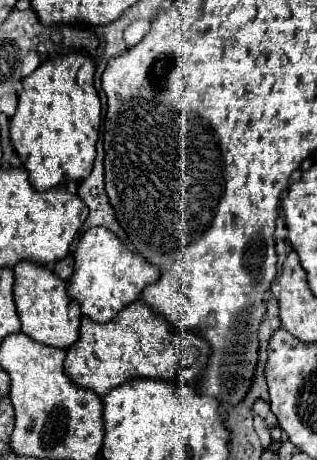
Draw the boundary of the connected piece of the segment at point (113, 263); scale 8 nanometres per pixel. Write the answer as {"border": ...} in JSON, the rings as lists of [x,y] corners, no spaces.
{"border":[[[103,226],[89,228],[81,236],[73,252],[73,258],[75,266],[67,290],[71,298],[81,302],[83,316],[89,316],[95,322],[109,322],[111,318],[115,318],[117,312],[135,302],[141,296],[143,288],[155,282],[161,274],[159,266],[141,258],[139,252],[127,250],[127,246],[111,230]]]}

